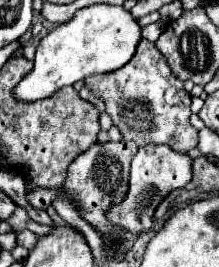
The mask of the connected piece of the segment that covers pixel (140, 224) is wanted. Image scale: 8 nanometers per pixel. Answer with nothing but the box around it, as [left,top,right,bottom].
[106,145,192,235]

